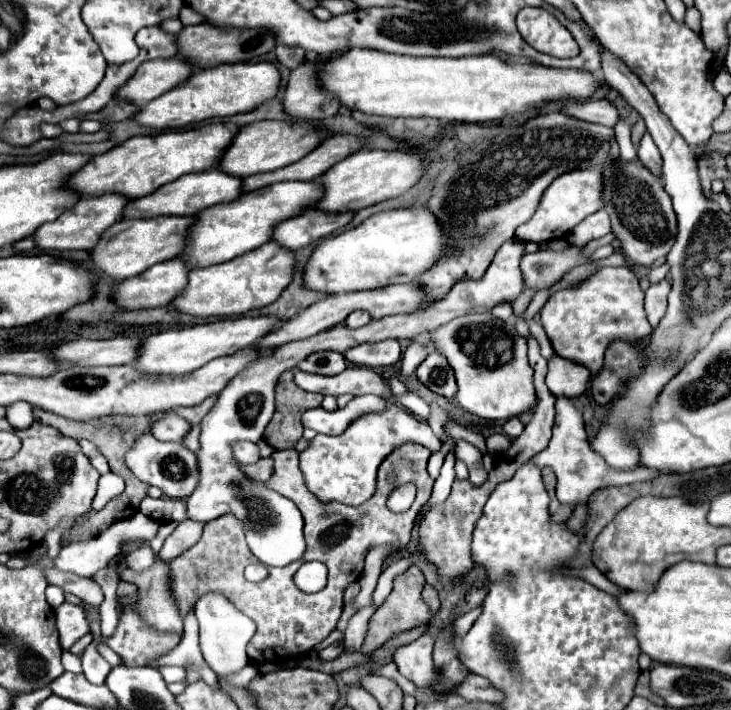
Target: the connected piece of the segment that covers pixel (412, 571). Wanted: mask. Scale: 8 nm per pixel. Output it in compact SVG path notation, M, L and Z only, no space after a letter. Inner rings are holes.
M410 567L406 573L398 575L394 579L394 589L392 593L388 595L388 599L378 607L378 611L370 617L370 625L368 625L368 633L366 633L366 639L364 639L364 655L370 655L372 651L376 651L378 647L382 647L392 635L400 633L400 631L408 631L408 629L414 629L414 627L422 627L422 625L428 625L430 619L434 617L434 613L430 611L430 607L422 601L420 597L420 591L424 587L424 575L420 571L420 567Z

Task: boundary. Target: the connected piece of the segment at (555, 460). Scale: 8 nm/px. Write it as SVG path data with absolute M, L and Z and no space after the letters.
M556 397L556 423L554 423L554 435L550 445L540 451L538 455L532 457L534 465L542 465L550 467L558 479L556 485L556 497L560 503L568 503L568 505L580 505L586 503L586 499L600 487L608 487L608 485L626 485L626 483L636 483L636 481L650 481L656 479L660 475L664 475L664 471L654 471L648 467L638 467L636 471L610 471L606 467L606 463L602 463L600 455L594 455L586 431L584 431L584 421L582 421L582 413L576 409L574 401L570 397Z

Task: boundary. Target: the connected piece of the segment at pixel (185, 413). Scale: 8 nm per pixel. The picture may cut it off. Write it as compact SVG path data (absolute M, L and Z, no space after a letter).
M216 395L208 397L208 399L202 401L200 405L194 405L194 407L176 407L174 411L176 411L182 419L186 419L190 425L198 425L198 423L202 421L202 417L212 409L214 401L216 401Z

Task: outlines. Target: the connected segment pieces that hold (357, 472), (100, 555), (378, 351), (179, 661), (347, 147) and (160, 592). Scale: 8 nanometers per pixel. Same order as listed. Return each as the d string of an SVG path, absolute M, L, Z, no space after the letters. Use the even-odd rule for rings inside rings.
M390 405L386 413L380 415L364 415L356 419L346 433L338 437L316 435L308 447L300 453L300 471L304 475L306 487L322 501L338 501L344 505L362 505L376 491L376 471L384 457L398 445L414 441L428 447L432 453L440 451L442 443L432 433L426 421L418 421L408 411L398 405Z
M138 511L130 519L116 521L104 533L100 533L98 537L94 537L94 539L90 539L86 543L70 543L70 545L62 547L62 551L54 559L54 567L60 569L60 571L70 571L70 573L76 573L76 575L92 577L96 571L100 571L102 567L106 567L112 557L120 555L124 551L124 545L126 543L134 543L134 541L150 543L156 537L156 533L158 533L158 521L152 519L152 517L146 517L144 513Z
M386 339L380 343L364 343L364 345L352 347L350 351L344 353L344 357L356 365L378 369L378 367L388 367L398 363L400 353L402 353L400 343L396 339Z
M190 611L188 617L184 617L182 643L172 653L160 657L158 665L176 665L176 667L182 667L185 670L194 669L200 675L200 679L204 679L212 687L218 687L218 677L208 667L200 653L200 647L198 647L198 621L194 617L194 611Z
M332 135L320 147L316 147L312 153L302 157L294 165L246 177L244 191L254 191L278 181L312 181L322 173L326 173L334 163L346 159L348 155L360 151L362 147L364 141L356 135Z
M154 563L152 569L134 573L126 569L120 573L120 579L130 581L138 587L140 599L134 603L142 619L146 623L158 627L160 631L180 631L182 617L178 611L178 603L170 589L170 569L164 563Z

